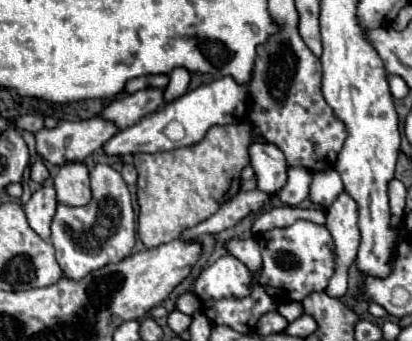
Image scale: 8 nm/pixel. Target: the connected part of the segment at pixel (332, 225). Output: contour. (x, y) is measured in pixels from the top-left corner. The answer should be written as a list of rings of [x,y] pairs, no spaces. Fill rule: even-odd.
[[[340,193],[326,215],[326,229],[334,239],[334,275],[330,277],[326,293],[342,299],[348,291],[348,269],[354,263],[360,245],[358,207],[350,195]]]

